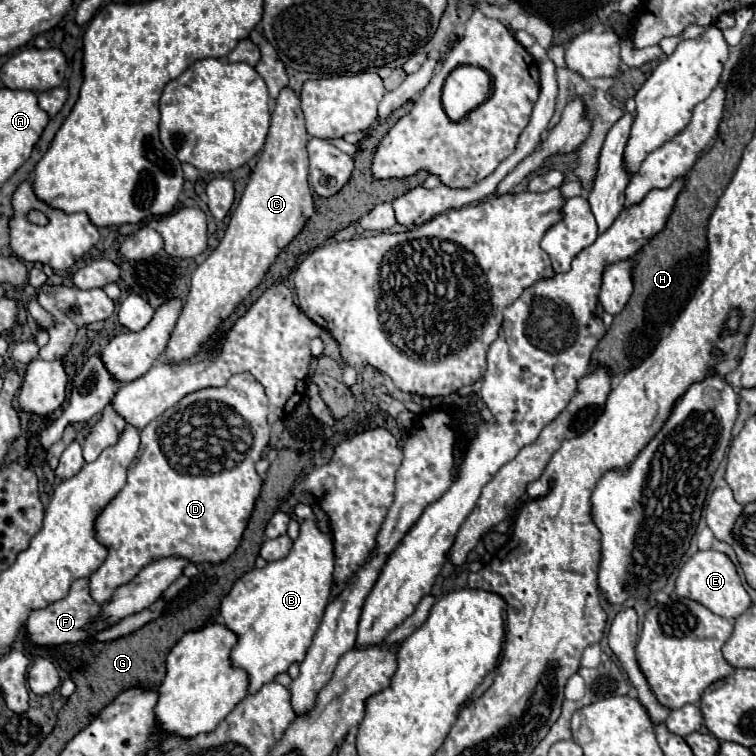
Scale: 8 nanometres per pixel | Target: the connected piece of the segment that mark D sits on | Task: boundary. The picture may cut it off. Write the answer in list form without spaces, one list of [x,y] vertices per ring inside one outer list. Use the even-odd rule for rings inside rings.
[[[239,375],[235,379],[229,379],[227,385],[223,387],[209,387],[209,389],[201,389],[195,393],[189,393],[187,397],[183,397],[179,403],[175,403],[171,409],[167,409],[163,415],[159,415],[157,419],[153,419],[143,431],[141,431],[141,449],[139,449],[139,457],[135,463],[131,463],[131,467],[127,469],[127,483],[125,487],[109,501],[109,505],[97,515],[95,519],[95,537],[99,539],[99,543],[103,543],[107,547],[107,559],[103,561],[103,565],[89,577],[89,585],[91,585],[91,597],[97,603],[103,603],[103,599],[107,599],[107,595],[111,595],[111,591],[115,591],[115,587],[121,587],[123,583],[129,583],[145,565],[149,565],[155,559],[161,557],[185,557],[191,563],[221,563],[225,561],[239,545],[241,535],[247,527],[249,515],[253,511],[253,505],[259,497],[261,491],[261,477],[255,471],[255,463],[261,459],[261,453],[265,449],[265,445],[269,443],[269,425],[267,425],[267,397],[263,387],[251,379],[251,375]],[[181,471],[213,471],[213,473],[181,473]]]

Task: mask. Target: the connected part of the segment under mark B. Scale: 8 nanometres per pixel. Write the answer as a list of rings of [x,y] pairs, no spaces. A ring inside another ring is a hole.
[[[305,519],[299,529],[299,537],[293,541],[293,547],[285,559],[267,563],[263,569],[251,569],[245,573],[227,597],[221,601],[221,615],[225,625],[237,633],[239,641],[231,653],[235,667],[241,667],[249,673],[249,693],[257,693],[265,683],[271,683],[275,675],[285,673],[291,663],[301,663],[311,645],[311,639],[319,627],[325,605],[329,603],[333,589],[333,539],[329,533],[323,533],[315,519]]]

